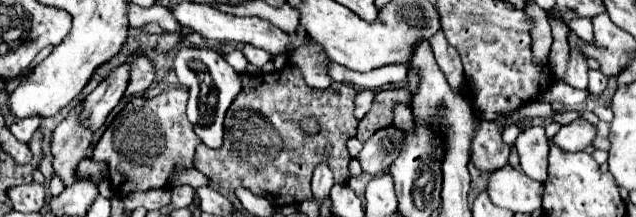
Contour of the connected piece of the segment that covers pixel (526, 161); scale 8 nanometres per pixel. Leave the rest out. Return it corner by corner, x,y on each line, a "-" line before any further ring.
527,127
519,133
515,141
515,149
519,153
521,169
531,179
545,183
547,181
547,155
549,143
543,127

